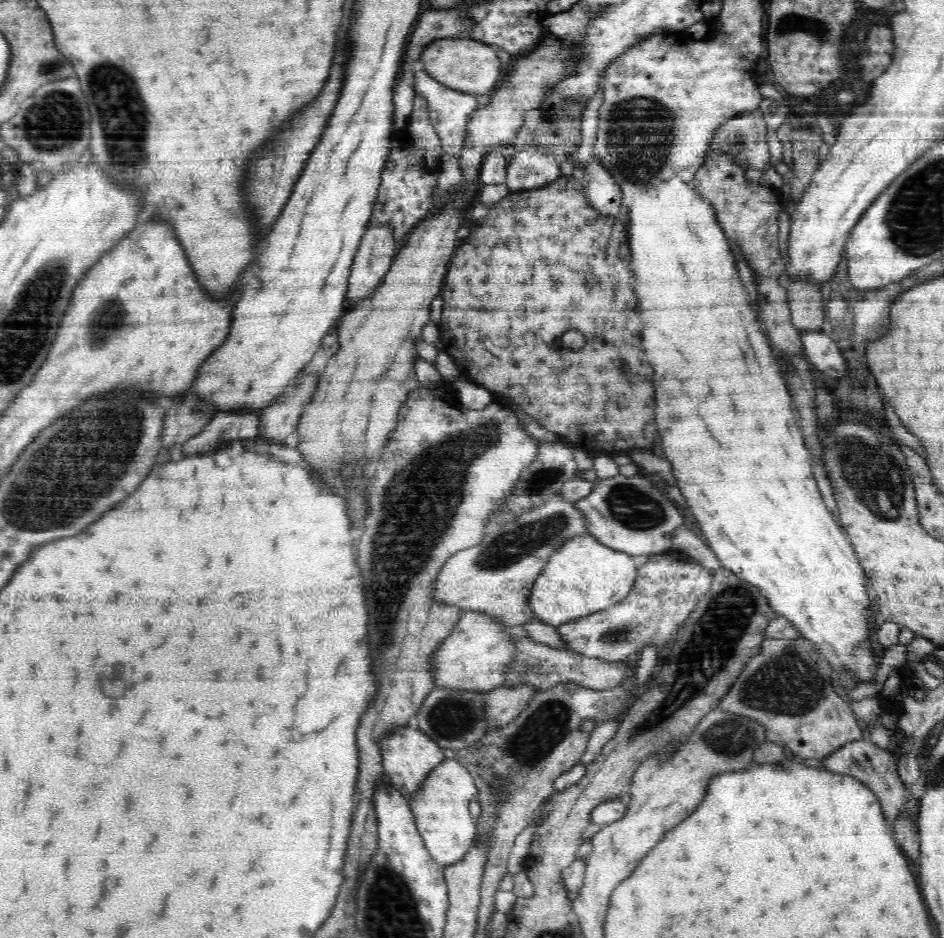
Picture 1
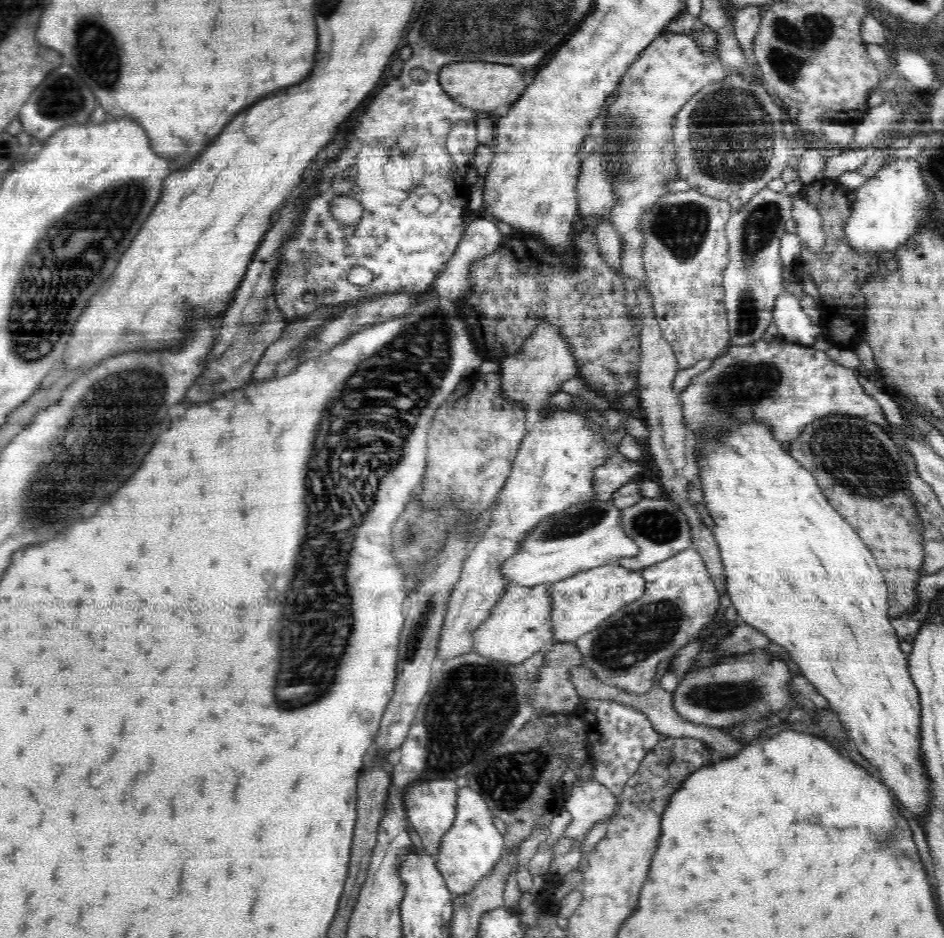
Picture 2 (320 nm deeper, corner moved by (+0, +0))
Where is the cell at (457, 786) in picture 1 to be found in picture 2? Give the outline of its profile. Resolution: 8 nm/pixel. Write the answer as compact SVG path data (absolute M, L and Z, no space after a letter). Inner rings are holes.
M469 786L458 788L456 820L442 838L440 852L436 856L436 866L454 896L468 894L484 876L488 876L494 870L504 854L504 836L498 832L492 815L480 793Z

